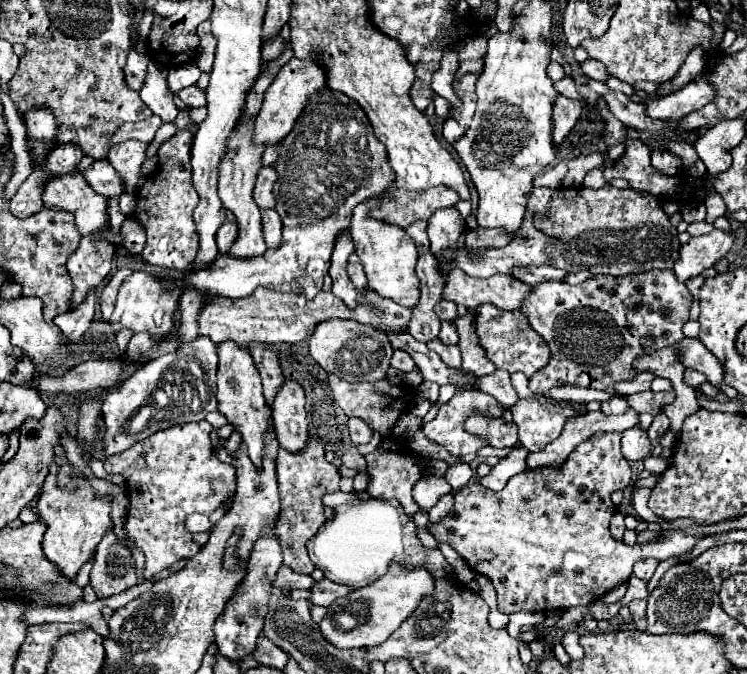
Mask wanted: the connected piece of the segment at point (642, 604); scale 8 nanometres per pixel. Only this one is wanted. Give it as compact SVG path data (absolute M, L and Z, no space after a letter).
M632 600L628 606L634 616L636 628L640 628L644 632L646 630L646 600Z

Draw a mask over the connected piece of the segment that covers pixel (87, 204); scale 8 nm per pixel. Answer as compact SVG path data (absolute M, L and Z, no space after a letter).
M78 170L42 182L42 202L48 208L68 210L76 216L80 234L102 230L106 222L106 198L96 194Z

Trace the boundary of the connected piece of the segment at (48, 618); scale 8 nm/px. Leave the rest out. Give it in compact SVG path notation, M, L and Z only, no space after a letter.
M144 580L140 584L136 584L134 588L130 588L128 592L118 594L116 598L97 599L92 603L79 602L74 606L48 606L48 608L30 608L28 612L24 612L24 622L26 624L44 624L44 622L84 622L88 624L94 632L106 636L108 634L108 626L104 622L101 609L110 606L112 610L122 608L128 600L138 598L140 594L144 594L148 588L152 588L156 582L154 580Z

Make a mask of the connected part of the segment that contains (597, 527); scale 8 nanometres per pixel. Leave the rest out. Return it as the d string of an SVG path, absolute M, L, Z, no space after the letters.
M598 432L586 442L578 444L564 464L516 474L502 492L492 492L480 482L470 482L464 490L456 492L452 514L448 514L444 522L428 524L428 530L438 542L450 544L474 572L490 578L498 594L500 612L550 612L592 604L618 584L628 582L636 562L646 558L680 558L694 550L694 546L704 538L702 534L690 536L680 530L668 530L656 542L634 546L612 538L608 524L616 506L612 504L610 494L626 488L632 476L630 464L620 452L620 438L622 434Z

